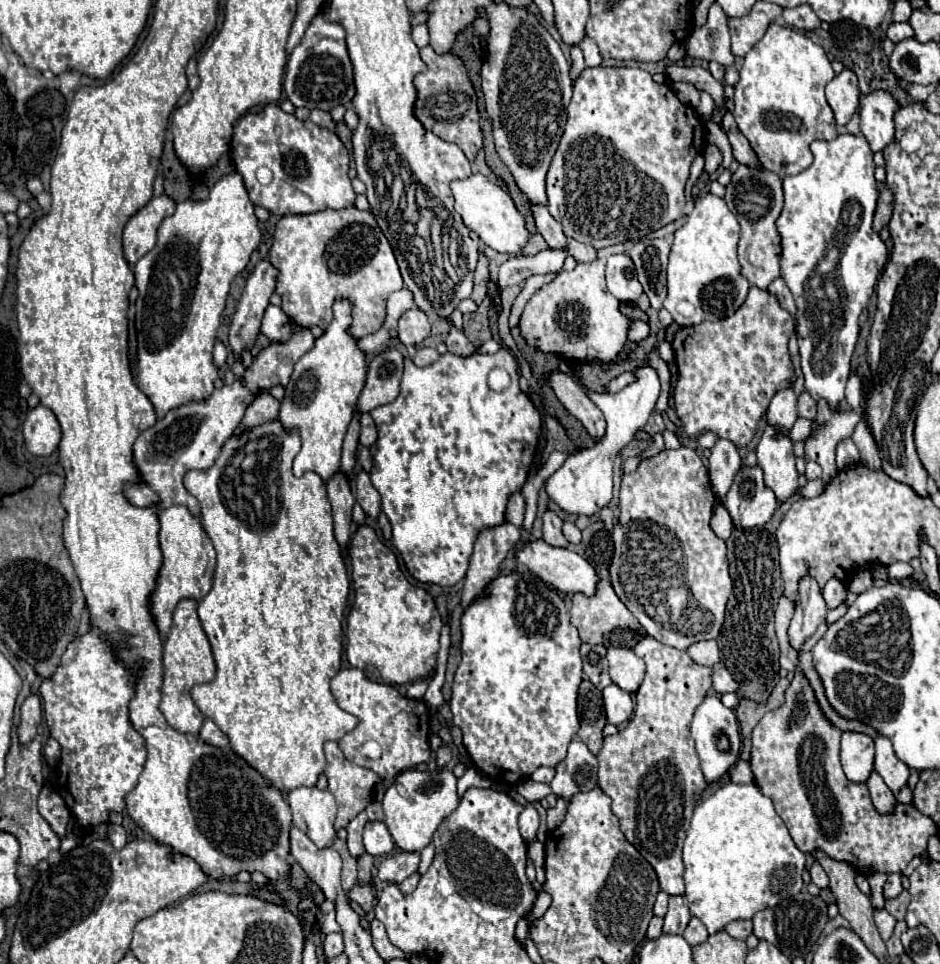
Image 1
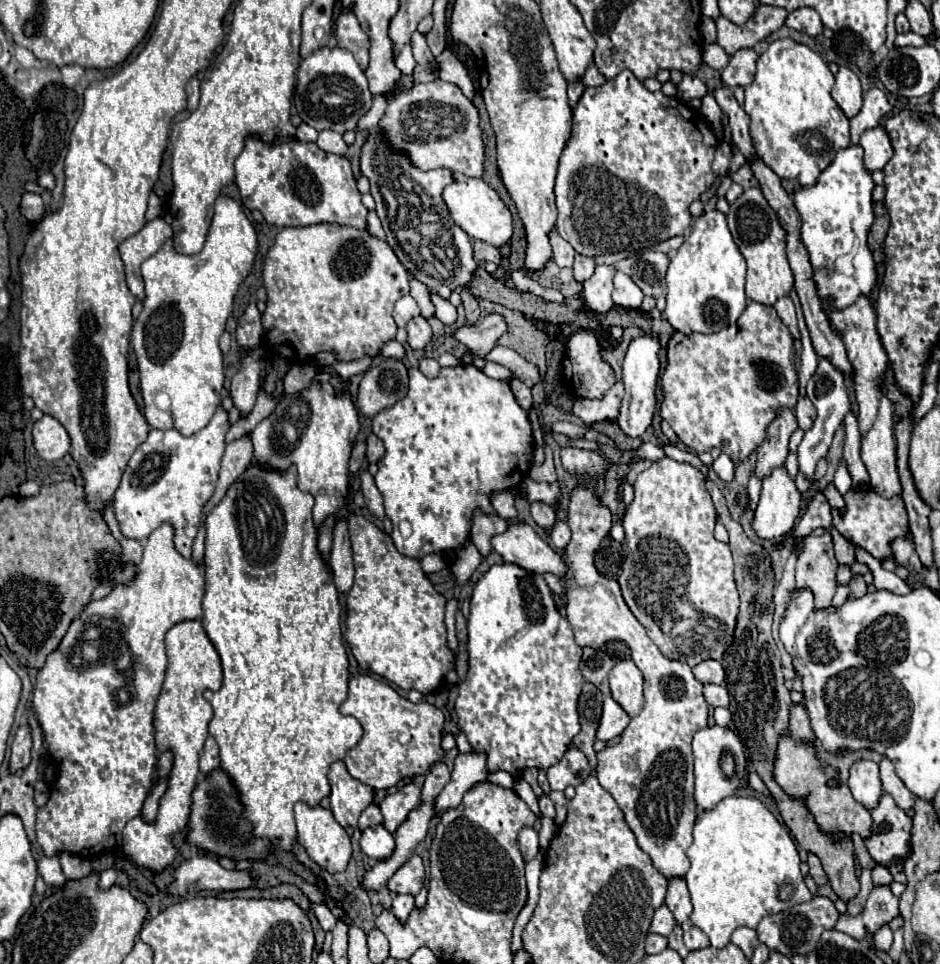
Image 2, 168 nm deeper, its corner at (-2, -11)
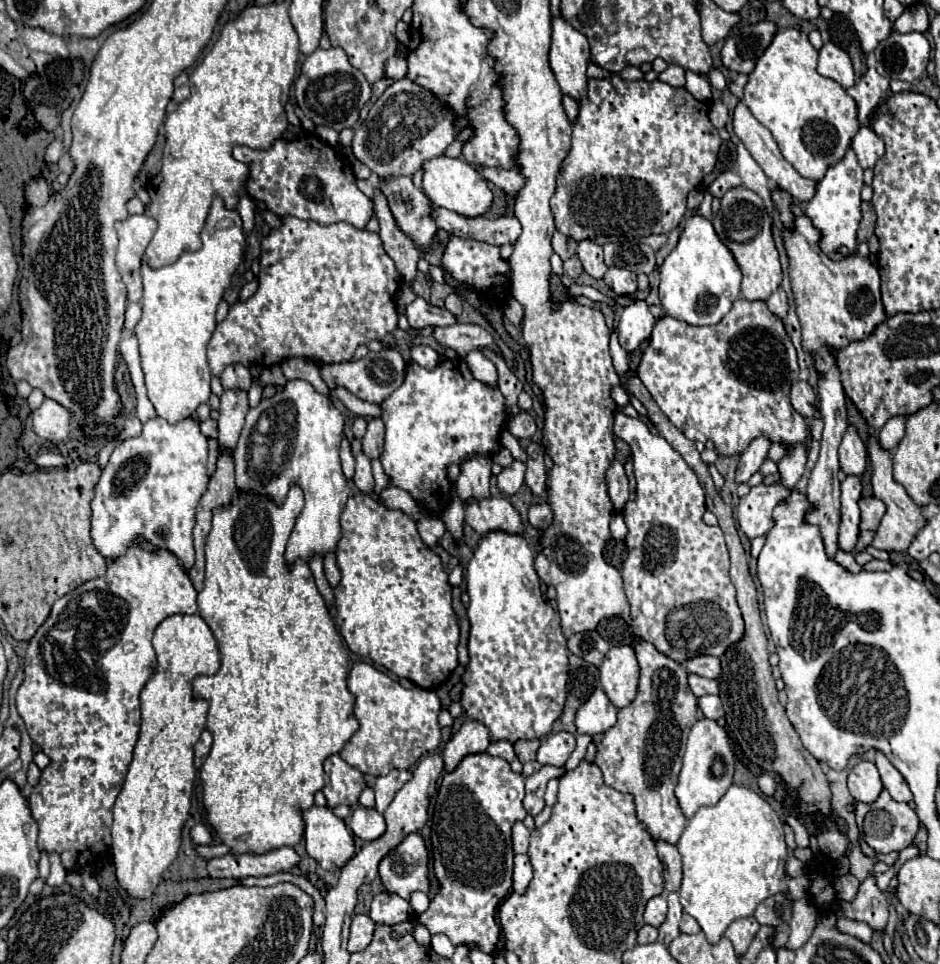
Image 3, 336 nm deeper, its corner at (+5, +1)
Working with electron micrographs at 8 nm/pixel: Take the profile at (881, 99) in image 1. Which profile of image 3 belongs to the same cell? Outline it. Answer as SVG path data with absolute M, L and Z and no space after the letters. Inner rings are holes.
M862 126L858 134L852 138L852 150L858 156L858 164L866 170L866 168L874 168L876 160L884 154L884 142L876 136L872 128Z

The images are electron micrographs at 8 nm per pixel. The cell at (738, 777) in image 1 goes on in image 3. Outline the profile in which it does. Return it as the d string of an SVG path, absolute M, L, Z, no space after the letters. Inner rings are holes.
M762 774L762 776L758 778L758 784L760 784L760 790L762 790L764 794L768 794L768 796L772 796L772 794L776 792L776 788L778 788L776 778L770 776L770 774Z

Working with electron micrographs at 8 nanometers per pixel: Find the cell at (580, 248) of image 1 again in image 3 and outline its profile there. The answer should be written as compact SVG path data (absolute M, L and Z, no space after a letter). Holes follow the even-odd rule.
M572 256L564 262L564 272L570 276L570 278L578 278L582 274L582 264L580 264L580 258L578 256Z

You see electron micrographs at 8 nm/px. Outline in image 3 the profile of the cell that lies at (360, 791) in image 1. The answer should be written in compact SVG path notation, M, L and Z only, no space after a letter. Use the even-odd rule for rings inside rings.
M338 754L330 756L324 762L324 770L330 772L330 780L322 790L328 800L328 808L334 808L338 804L356 806L360 792L366 788L362 772L348 766Z

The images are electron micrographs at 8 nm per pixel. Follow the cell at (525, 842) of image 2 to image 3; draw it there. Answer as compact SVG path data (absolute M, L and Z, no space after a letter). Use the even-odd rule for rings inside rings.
M516 822L512 828L512 848L516 854L526 854L528 838L530 838L530 830L522 822Z

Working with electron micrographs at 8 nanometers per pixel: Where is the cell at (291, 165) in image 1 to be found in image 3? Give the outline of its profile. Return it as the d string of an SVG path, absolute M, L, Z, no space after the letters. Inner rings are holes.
M314 134L290 142L280 138L272 144L270 150L236 146L234 158L250 166L250 178L246 184L248 194L266 202L266 206L278 216L296 216L314 220L324 226L346 222L360 230L374 216L374 204L358 190L352 168L346 166L342 158Z

